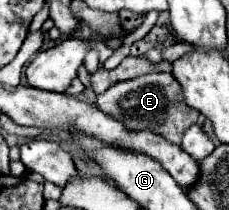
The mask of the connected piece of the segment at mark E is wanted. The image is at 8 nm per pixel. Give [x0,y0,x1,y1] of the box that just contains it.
[97,73,199,145]

